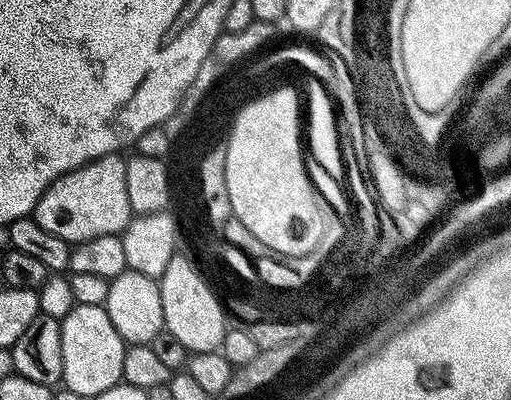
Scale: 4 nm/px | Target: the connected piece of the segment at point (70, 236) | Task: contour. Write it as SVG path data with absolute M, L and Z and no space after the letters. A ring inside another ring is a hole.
M110 153L107 157L98 157L79 169L60 175L36 203L32 214L34 221L40 223L44 231L71 243L96 239L96 235L121 234L132 220L125 170L125 160L118 153Z

